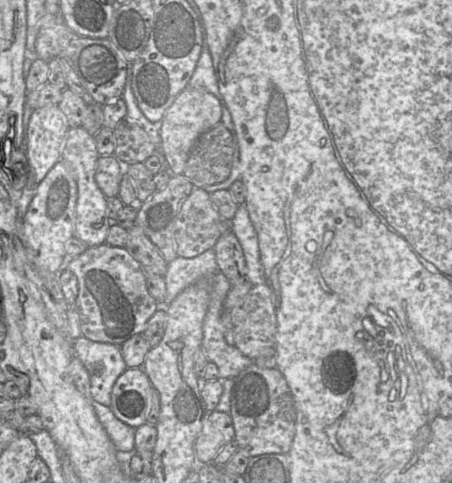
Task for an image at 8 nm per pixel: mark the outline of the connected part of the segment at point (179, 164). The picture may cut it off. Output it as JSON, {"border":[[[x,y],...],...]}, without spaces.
{"border":[[[186,87],[174,100],[159,123],[161,147],[170,175],[182,175],[192,147],[201,134],[221,122],[222,105],[213,94]]]}

